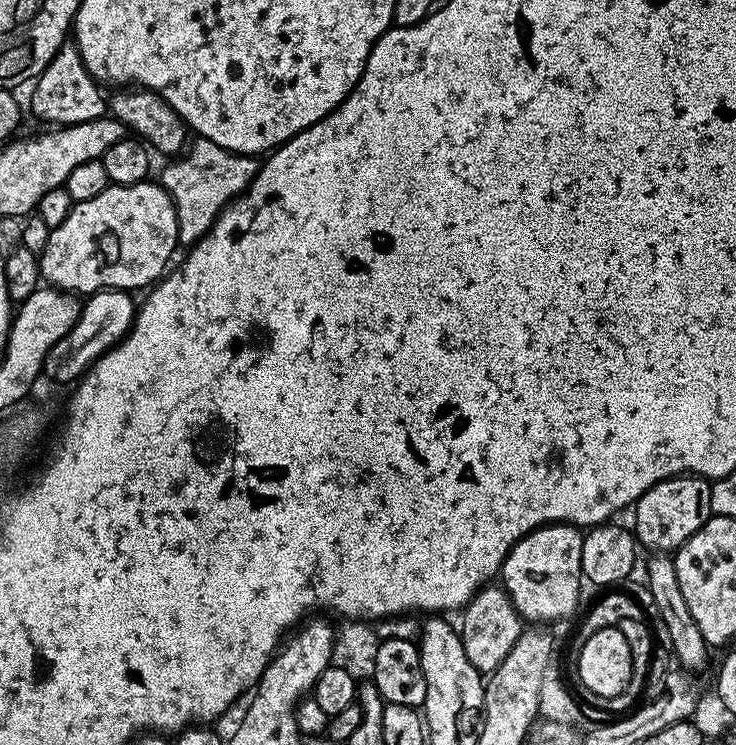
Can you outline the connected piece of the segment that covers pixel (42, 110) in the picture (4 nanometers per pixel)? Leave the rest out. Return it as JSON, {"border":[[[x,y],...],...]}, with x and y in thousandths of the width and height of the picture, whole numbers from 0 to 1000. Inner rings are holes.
{"border":[[[102,62],[80,64],[68,78],[63,94],[50,102],[43,118],[43,150],[54,161],[61,161],[65,169],[86,169],[122,164],[128,158],[143,154],[149,140],[136,125],[137,114],[117,94],[109,77],[109,68]],[[45,117],[45,118],[43,118]]]}

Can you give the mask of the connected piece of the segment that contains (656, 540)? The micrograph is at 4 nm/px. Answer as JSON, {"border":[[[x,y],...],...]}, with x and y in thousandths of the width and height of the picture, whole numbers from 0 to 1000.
{"border":[[[931,636],[913,639],[910,643],[891,648],[868,667],[861,686],[859,705],[865,729],[880,734],[882,740],[905,744],[918,740],[939,722],[954,705],[966,697],[965,668],[967,650],[952,639]]]}

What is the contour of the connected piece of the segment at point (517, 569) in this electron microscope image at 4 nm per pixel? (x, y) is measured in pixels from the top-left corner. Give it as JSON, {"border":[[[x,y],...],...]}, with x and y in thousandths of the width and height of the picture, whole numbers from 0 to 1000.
{"border":[[[740,703],[738,709],[727,709],[720,717],[711,719],[692,738],[690,748],[682,758],[682,788],[713,834],[761,832],[781,819],[783,809],[788,805],[788,784],[791,785],[788,761],[792,726],[793,714],[781,703]]]}

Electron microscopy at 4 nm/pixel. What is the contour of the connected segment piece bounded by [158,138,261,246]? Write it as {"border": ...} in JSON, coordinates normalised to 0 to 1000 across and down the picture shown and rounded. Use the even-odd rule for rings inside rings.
{"border":[[[262,187],[249,207],[230,213],[216,246],[231,260],[242,293],[242,323],[260,330],[270,325],[288,307],[299,283],[314,268],[327,263],[345,244],[355,216],[346,209],[323,207],[296,196],[296,191]]]}

